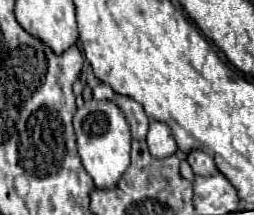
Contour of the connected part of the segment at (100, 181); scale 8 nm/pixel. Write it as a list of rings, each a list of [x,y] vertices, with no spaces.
[[[86,101],[74,115],[74,131],[78,139],[78,153],[86,173],[98,189],[112,189],[130,165],[130,125],[114,101]]]

